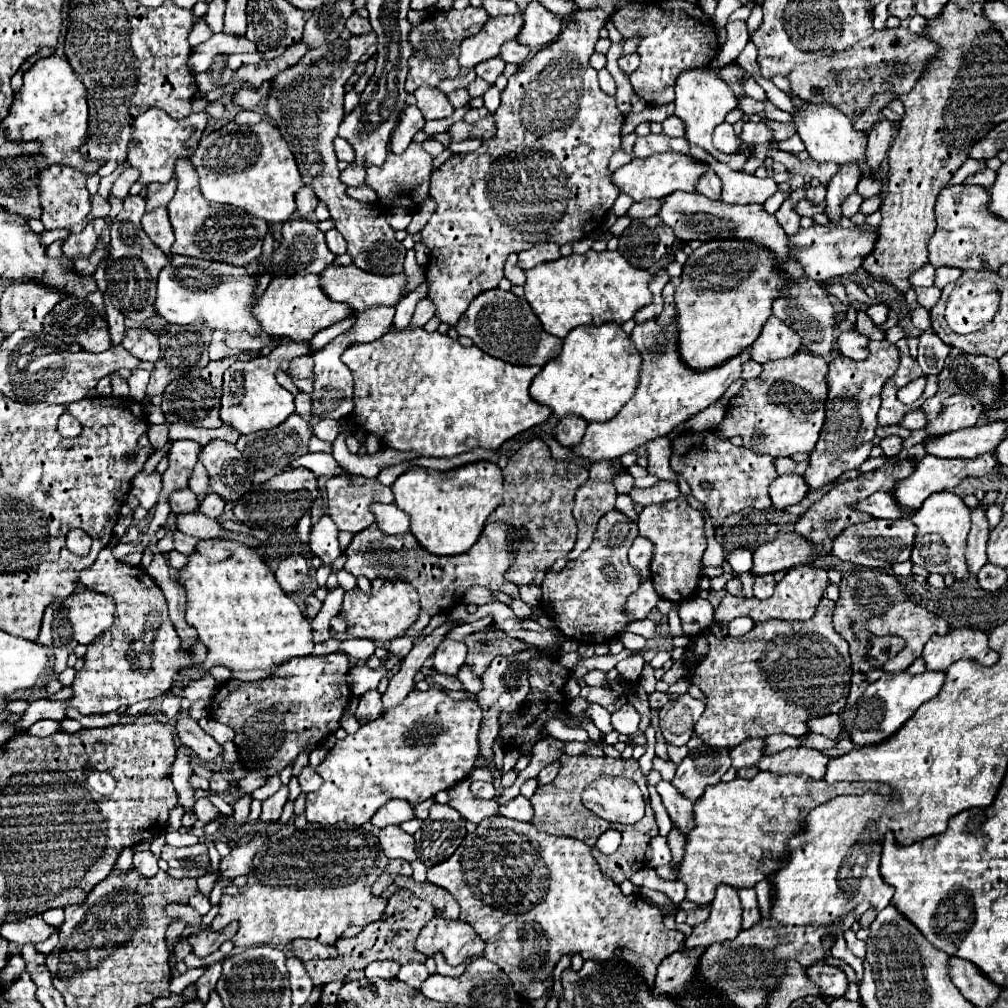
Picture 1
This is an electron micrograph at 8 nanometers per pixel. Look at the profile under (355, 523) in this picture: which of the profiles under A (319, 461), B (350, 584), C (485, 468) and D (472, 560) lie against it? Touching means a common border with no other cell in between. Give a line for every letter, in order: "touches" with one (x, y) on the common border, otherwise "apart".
A: touches (337, 474)
B: apart
C: touches (392, 494)
D: touches (364, 528)

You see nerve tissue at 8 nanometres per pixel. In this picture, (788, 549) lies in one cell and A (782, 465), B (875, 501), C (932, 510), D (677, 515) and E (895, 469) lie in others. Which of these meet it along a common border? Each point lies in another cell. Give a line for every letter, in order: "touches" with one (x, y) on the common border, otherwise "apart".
A: apart
B: apart
C: apart
D: apart
E: touches (808, 540)

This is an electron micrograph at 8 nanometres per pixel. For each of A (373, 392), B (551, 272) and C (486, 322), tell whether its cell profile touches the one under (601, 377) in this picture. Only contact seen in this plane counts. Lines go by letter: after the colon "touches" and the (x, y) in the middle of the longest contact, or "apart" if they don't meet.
A: touches (533, 398)
B: touches (592, 325)
C: touches (554, 357)

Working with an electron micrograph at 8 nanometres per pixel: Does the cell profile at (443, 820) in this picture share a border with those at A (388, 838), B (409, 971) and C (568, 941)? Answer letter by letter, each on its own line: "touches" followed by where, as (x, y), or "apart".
A: touches (415, 846)
B: apart
C: touches (451, 854)

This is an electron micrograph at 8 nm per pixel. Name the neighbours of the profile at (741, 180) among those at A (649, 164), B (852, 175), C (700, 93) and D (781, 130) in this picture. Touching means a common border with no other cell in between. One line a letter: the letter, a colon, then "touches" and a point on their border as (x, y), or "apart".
A: touches (699, 160)
B: apart
C: touches (714, 157)
D: apart

